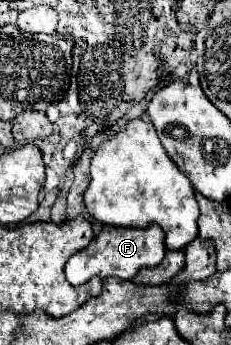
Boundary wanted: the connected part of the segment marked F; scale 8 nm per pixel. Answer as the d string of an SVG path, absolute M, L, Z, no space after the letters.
M104 225L102 231L92 239L92 243L86 249L74 253L68 259L64 273L66 273L68 283L74 287L86 283L94 275L100 275L102 279L104 277L132 279L138 269L156 267L164 255L166 255L164 233L158 225L148 225L148 227L110 227L110 225Z

